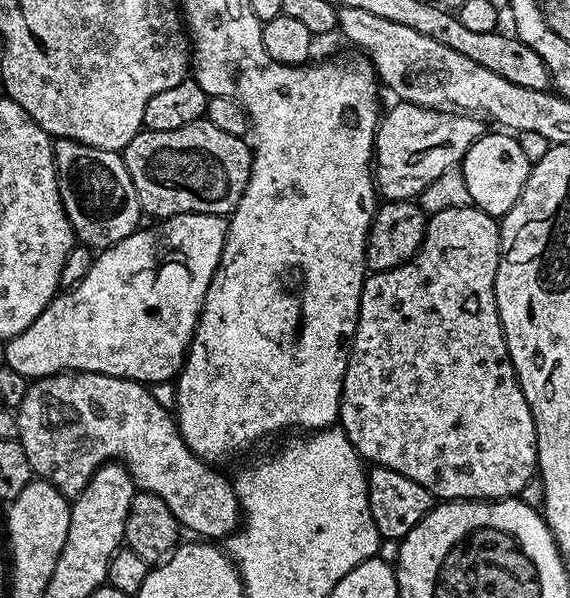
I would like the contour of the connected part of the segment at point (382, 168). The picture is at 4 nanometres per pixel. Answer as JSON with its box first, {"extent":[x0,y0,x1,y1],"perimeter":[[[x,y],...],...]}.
{"extent":[373,101,485,200],"perimeter":[[[402,101],[386,108],[375,130],[375,158],[373,171],[378,194],[384,200],[413,199],[437,177],[462,164],[465,153],[485,133],[484,120],[470,113],[438,111]]]}

